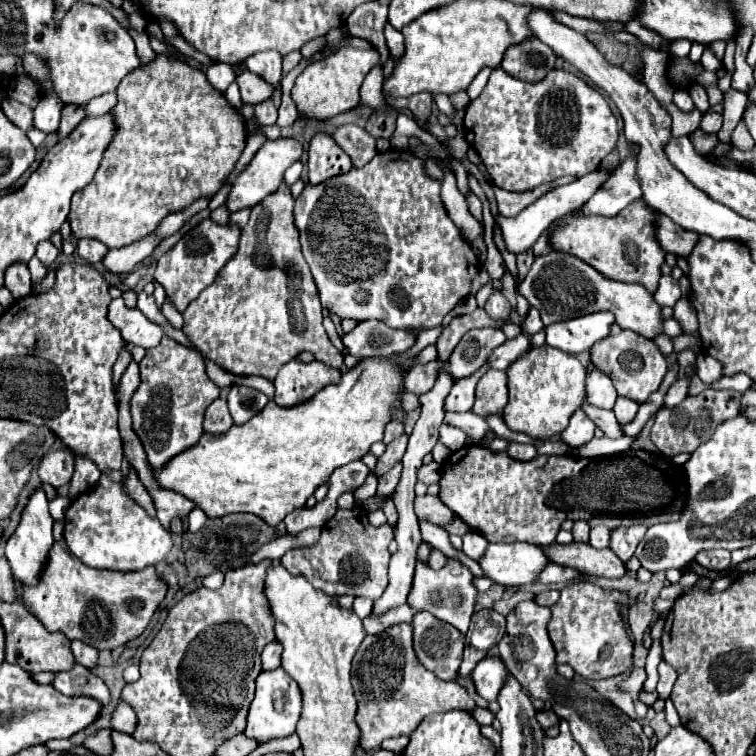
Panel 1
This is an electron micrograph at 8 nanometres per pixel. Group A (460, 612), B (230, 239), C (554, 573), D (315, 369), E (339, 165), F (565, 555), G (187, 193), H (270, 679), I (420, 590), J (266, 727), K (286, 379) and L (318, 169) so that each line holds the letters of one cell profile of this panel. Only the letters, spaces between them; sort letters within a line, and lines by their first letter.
A I
B
C
D K
E L
F
G
H J

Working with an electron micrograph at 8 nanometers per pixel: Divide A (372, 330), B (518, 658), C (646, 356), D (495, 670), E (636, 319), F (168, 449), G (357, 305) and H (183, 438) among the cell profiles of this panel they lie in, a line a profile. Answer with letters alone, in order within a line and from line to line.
A
B
C
D
E
F H
G

